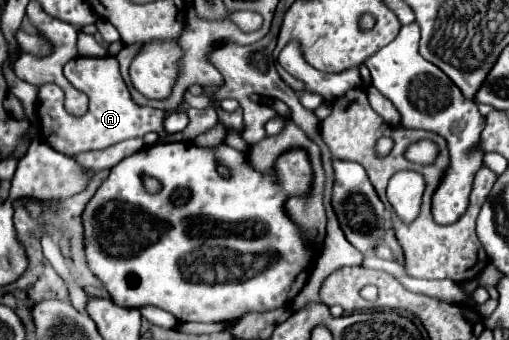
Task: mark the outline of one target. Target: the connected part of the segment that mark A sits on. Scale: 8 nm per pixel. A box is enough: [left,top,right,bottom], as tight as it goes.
[38,56,166,156]

